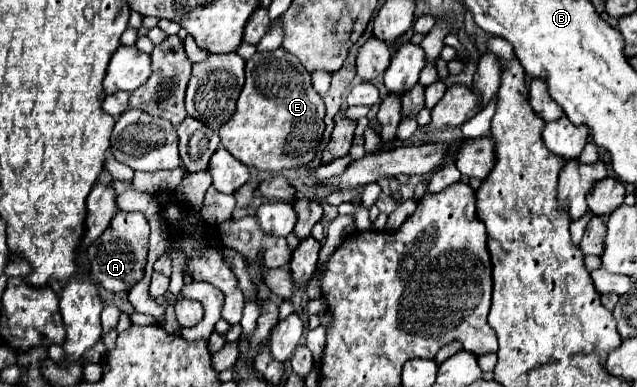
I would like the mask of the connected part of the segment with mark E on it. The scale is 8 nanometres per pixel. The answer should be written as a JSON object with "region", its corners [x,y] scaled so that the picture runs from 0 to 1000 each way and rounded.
{"region":[[[435,124],[432,134],[400,134],[385,165],[385,196],[388,207],[372,258],[372,284],[363,310],[353,315],[344,336],[350,382],[385,429],[419,444],[441,444],[451,434],[469,434],[485,424],[495,408],[498,377],[510,336],[510,274],[504,248],[491,233],[488,191],[473,171],[473,160],[460,140],[444,124]]]}

